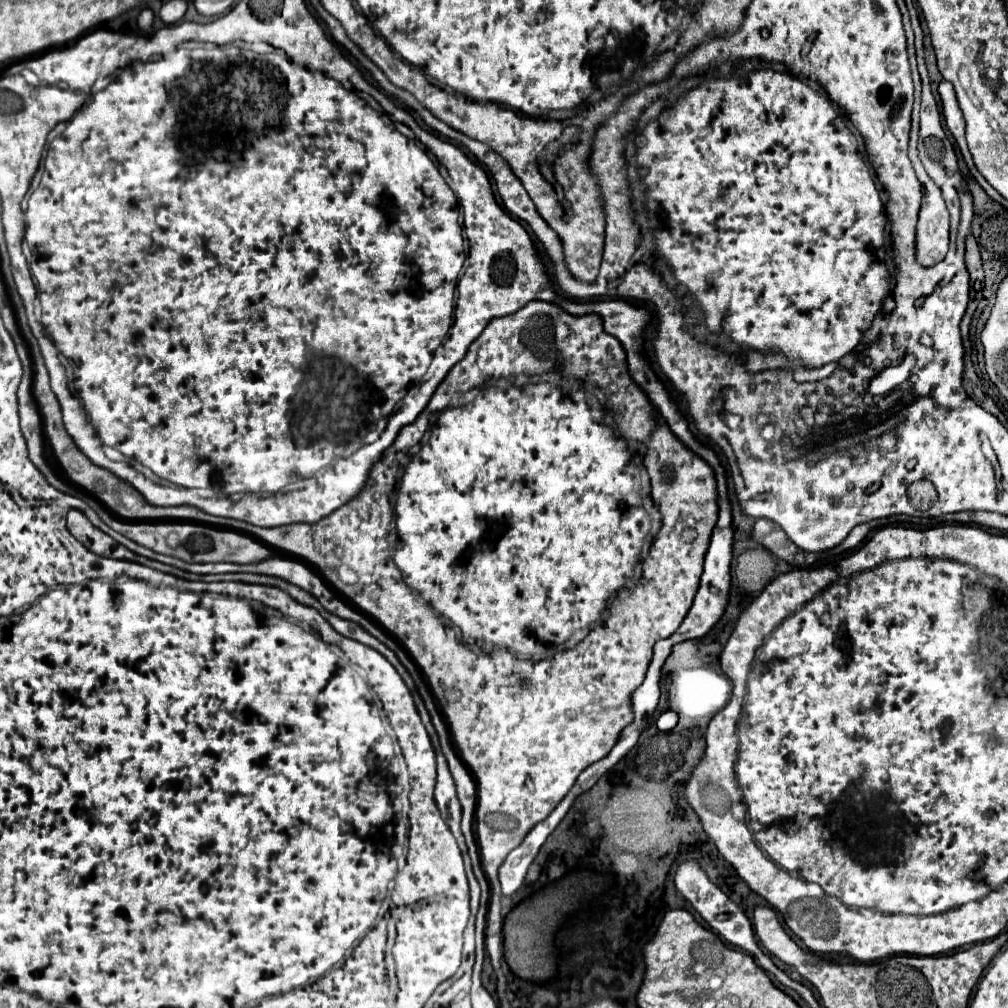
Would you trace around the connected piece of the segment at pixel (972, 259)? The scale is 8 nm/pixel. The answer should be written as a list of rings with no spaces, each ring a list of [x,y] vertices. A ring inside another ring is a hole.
[[[969,234],[967,238],[967,252],[965,252],[965,264],[967,264],[967,270],[971,274],[971,280],[979,280],[983,282],[983,268],[981,268],[981,256],[979,256],[979,248],[977,248],[977,242],[973,238],[973,234]]]

